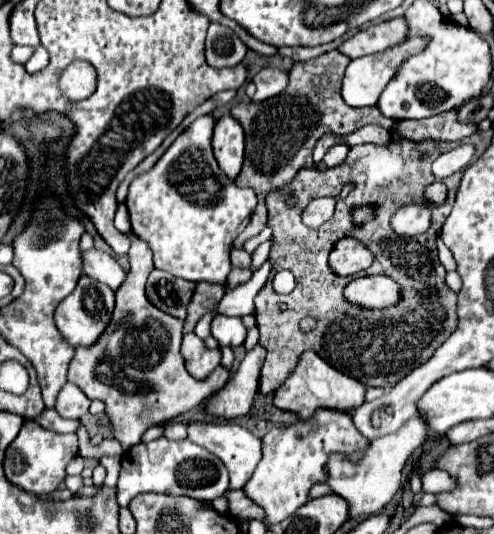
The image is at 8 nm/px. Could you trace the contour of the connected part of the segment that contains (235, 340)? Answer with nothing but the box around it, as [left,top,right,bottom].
[212,314,246,346]

